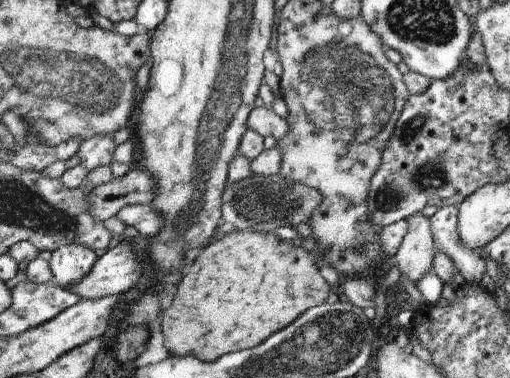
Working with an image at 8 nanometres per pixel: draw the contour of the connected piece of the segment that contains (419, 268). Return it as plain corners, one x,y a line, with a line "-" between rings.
421,213
409,216
408,230
394,253
395,277
403,274
409,281
417,283
434,269
436,245
430,228
430,219

